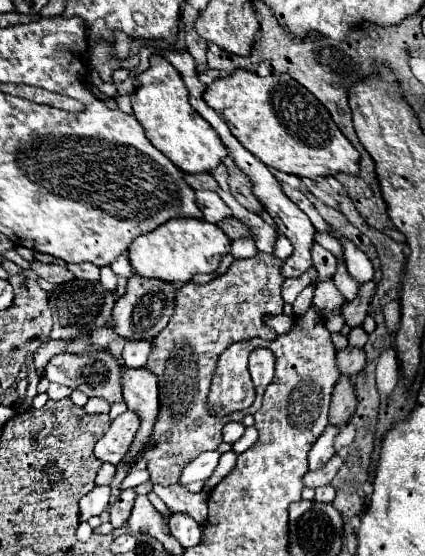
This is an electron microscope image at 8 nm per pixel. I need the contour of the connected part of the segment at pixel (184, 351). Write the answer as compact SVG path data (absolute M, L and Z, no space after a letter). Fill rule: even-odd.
M258 252L256 258L234 260L222 278L214 278L208 284L186 282L176 294L174 316L168 326L152 340L152 352L148 358L148 370L158 376L160 410L152 430L152 448L142 452L148 472L160 474L160 468L180 468L190 458L204 450L216 450L222 442L222 426L226 422L240 422L246 414L254 414L262 406L262 394L274 378L272 352L252 352L250 366L256 380L256 400L248 410L232 412L226 416L214 416L208 412L208 392L220 354L232 344L250 340L254 336L274 340L276 332L264 324L266 314L280 314L284 300L280 286L284 276L280 274L282 260L272 254Z

